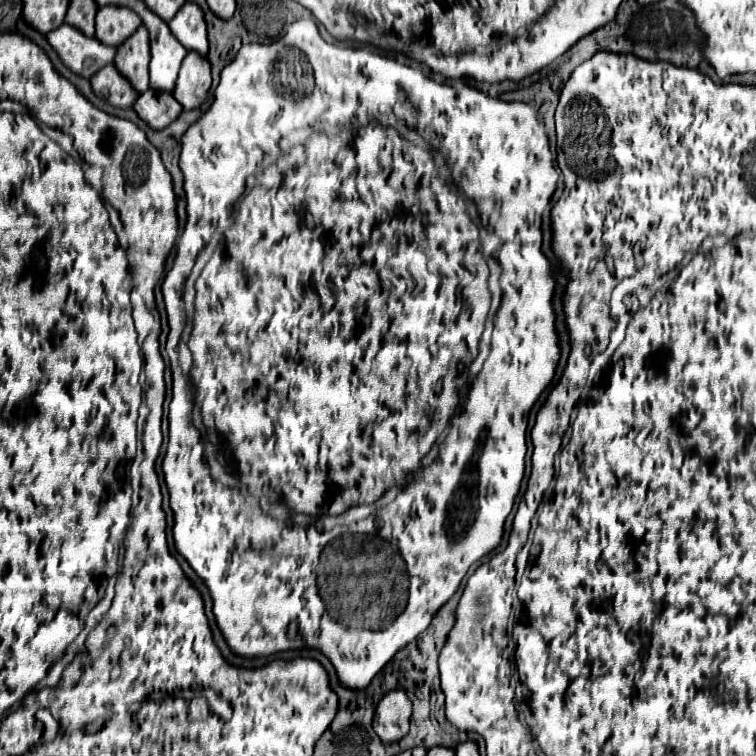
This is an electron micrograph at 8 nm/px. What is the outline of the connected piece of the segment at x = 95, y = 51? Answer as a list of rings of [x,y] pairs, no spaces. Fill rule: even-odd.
[[[61,25],[59,29],[47,33],[47,41],[61,55],[63,63],[77,75],[91,77],[95,71],[115,61],[117,47],[101,43],[97,37],[87,37],[71,25]]]

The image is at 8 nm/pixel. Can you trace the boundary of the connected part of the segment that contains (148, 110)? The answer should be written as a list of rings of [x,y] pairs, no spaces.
[[[147,89],[133,105],[137,115],[151,127],[151,129],[163,129],[169,123],[173,123],[183,107],[181,103],[173,97],[171,91],[155,91]]]

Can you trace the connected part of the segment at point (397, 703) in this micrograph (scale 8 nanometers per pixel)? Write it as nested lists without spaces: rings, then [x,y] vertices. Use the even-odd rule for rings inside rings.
[[[393,689],[377,703],[373,729],[385,745],[391,745],[407,735],[409,719],[411,719],[411,701],[407,699],[405,691]]]

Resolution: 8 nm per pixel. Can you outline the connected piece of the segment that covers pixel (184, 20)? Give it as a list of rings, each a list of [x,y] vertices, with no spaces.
[[[187,1],[169,21],[169,27],[189,51],[199,51],[201,55],[207,55],[207,21],[203,9],[197,3]]]

